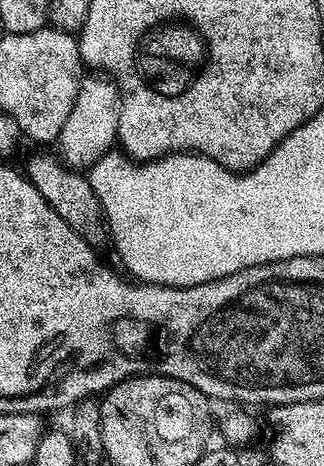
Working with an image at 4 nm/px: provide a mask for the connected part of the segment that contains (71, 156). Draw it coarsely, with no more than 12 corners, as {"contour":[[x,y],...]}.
{"contour":[[110,79],[79,81],[58,155],[87,170],[116,147],[119,90]]}

